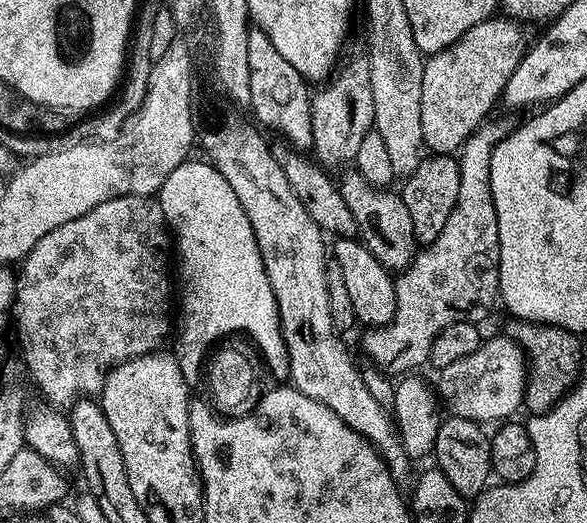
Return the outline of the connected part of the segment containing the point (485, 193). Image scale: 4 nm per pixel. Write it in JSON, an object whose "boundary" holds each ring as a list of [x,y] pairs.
{"boundary":[[[486,123],[478,127],[477,131],[465,141],[459,152],[457,165],[459,166],[459,198],[447,218],[447,226],[435,238],[435,242],[424,245],[414,255],[408,268],[396,277],[393,289],[395,290],[395,314],[389,324],[381,328],[369,328],[361,344],[370,356],[372,367],[376,371],[390,377],[397,378],[402,374],[412,373],[420,364],[429,364],[431,346],[435,338],[447,326],[455,322],[481,322],[481,319],[493,308],[493,300],[498,299],[499,285],[497,271],[501,265],[501,247],[499,246],[499,218],[495,214],[495,202],[491,194],[491,158],[493,148],[505,139],[507,129],[501,124]]]}

